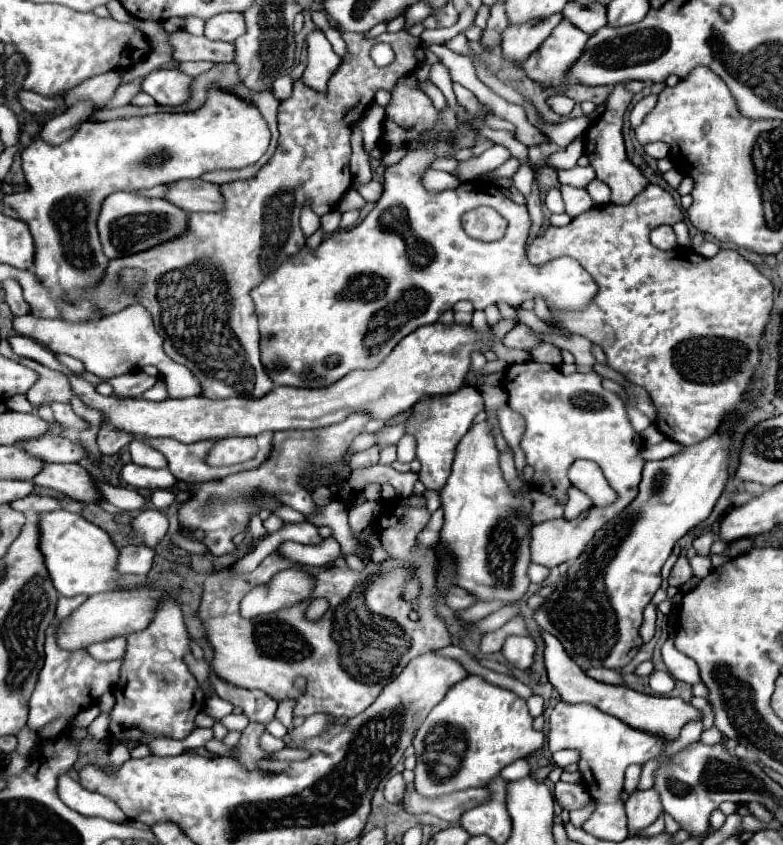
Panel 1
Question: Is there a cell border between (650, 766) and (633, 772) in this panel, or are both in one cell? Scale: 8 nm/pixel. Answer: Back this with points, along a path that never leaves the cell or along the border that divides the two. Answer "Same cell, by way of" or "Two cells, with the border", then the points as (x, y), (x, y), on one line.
Two cells, with the border (636, 790), (639, 784), (639, 780), (641, 778), (642, 766)

